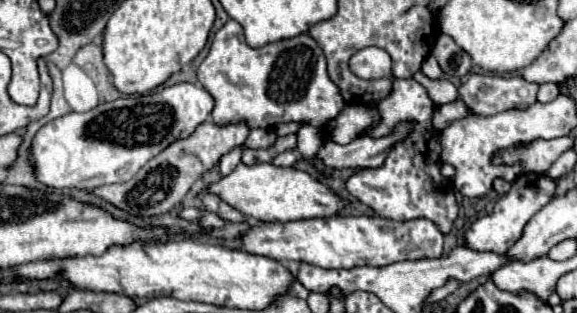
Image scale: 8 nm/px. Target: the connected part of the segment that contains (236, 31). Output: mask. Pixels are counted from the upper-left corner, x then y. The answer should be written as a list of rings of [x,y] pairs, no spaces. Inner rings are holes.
[[[228,20],[214,34],[210,52],[198,68],[198,82],[212,94],[216,102],[212,110],[212,120],[218,126],[246,124],[248,128],[274,128],[276,124],[284,122],[308,122],[322,128],[330,118],[336,118],[338,112],[346,106],[338,86],[334,86],[334,82],[328,78],[324,52],[308,34],[266,44],[262,48],[250,48],[244,40],[244,30],[236,20]]]

